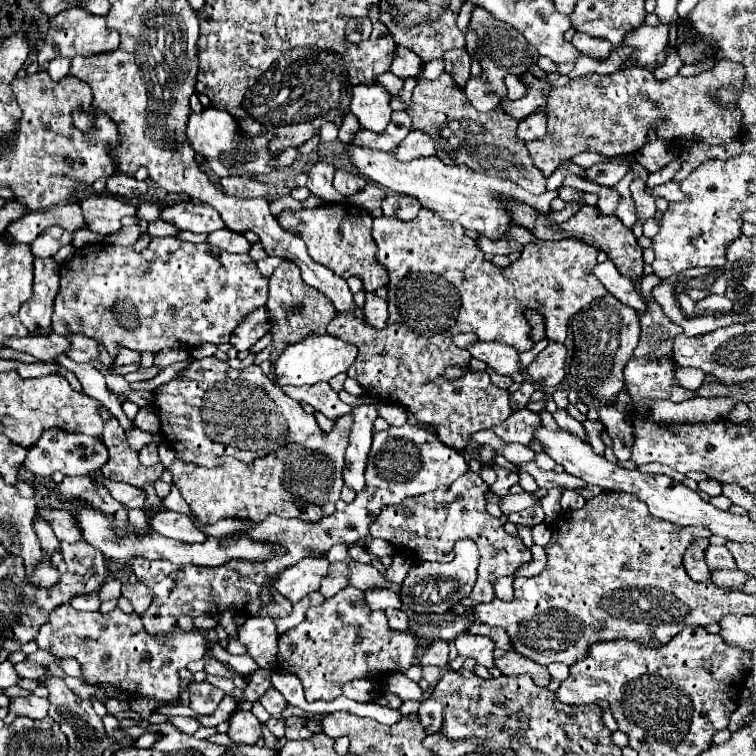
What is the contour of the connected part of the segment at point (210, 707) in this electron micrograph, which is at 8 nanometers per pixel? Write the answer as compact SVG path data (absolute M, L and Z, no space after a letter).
M193 681L189 685L189 691L191 691L189 707L199 715L211 715L217 709L217 705L221 703L221 699L225 697L225 693L219 687L215 687L207 681L203 681L203 683Z

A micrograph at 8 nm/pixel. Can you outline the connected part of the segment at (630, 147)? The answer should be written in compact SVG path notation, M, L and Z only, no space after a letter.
M719 61L715 69L709 73L699 73L695 77L671 77L665 81L655 79L653 71L647 67L623 67L615 71L613 75L599 75L589 73L581 75L573 81L569 81L563 87L555 87L549 93L547 99L547 135L539 141L529 141L529 153L533 157L533 163L543 171L543 175L551 175L561 161L583 153L583 151L595 151L609 157L615 155L635 155L643 149L647 143L649 129L657 133L663 141L673 139L689 139L689 141L701 141L709 145L727 145L733 139L741 139L743 135L743 115L739 109L721 109L713 103L712 93L719 87L731 87L735 93L741 91L743 86L743 67L739 63L731 61Z

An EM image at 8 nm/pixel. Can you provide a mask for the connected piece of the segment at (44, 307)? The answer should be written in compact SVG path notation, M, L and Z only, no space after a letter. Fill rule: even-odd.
M53 257L35 259L35 285L31 301L23 303L19 317L31 329L31 335L37 335L37 327L51 331L51 313L53 299L59 291L59 265Z

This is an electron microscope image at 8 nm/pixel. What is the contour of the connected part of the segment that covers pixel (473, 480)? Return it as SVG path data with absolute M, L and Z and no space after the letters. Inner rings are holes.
M467 471L467 475L455 479L455 483L449 487L449 491L433 491L433 493L425 493L425 495L419 495L419 497L405 499L403 503L395 505L395 507L383 507L379 517L373 521L369 533L373 533L373 537L381 537L381 539L389 541L399 553L407 555L409 559L417 557L419 561L439 561L439 563L453 559L453 545L455 545L457 539L473 539L479 545L481 563L479 563L477 581L475 581L475 587L469 595L469 599L475 605L491 601L495 597L493 595L493 579L499 577L499 575L513 575L519 565L523 565L531 559L531 551L525 547L525 543L521 541L519 535L507 533L503 529L503 523L497 517L493 517L485 511L487 491L489 491L489 485L479 477L479 473Z

